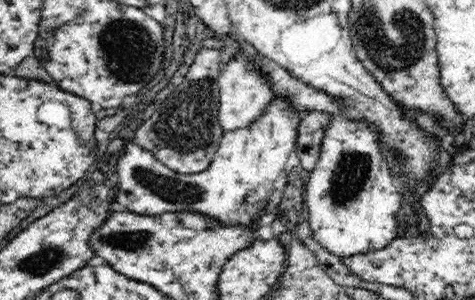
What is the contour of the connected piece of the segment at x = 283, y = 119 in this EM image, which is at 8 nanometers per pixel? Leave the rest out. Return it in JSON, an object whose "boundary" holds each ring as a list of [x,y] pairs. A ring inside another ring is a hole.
{"boundary":[[[276,91],[274,98],[266,104],[262,114],[249,126],[226,131],[219,142],[218,150],[210,166],[201,173],[178,173],[158,162],[150,152],[138,148],[134,142],[128,142],[124,153],[118,158],[117,173],[121,181],[119,203],[138,214],[162,214],[174,210],[204,210],[218,218],[232,221],[247,221],[258,206],[262,206],[274,190],[274,181],[284,170],[284,164],[290,158],[290,152],[298,143],[298,130],[302,119],[308,114],[306,109],[293,102],[293,93]]]}

